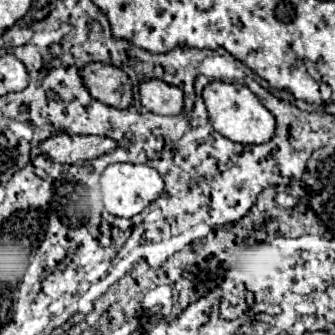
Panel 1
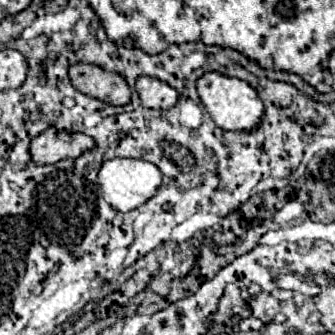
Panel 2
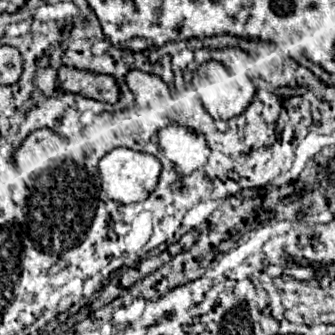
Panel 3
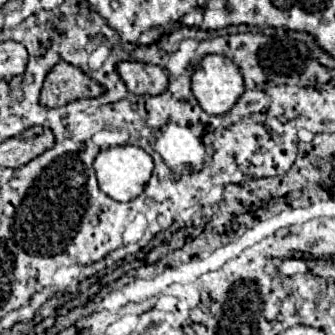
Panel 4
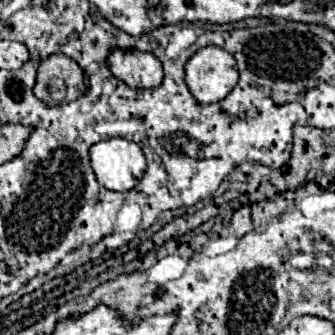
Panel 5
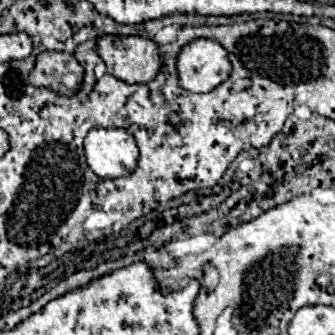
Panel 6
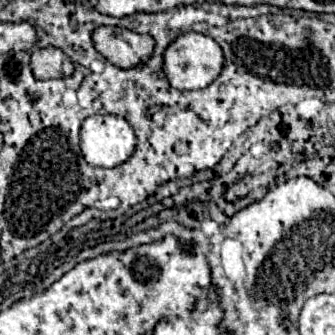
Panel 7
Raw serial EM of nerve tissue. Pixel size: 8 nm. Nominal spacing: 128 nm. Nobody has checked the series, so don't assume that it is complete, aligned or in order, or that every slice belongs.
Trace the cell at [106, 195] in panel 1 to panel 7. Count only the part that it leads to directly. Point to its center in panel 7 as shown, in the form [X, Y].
[107, 141]

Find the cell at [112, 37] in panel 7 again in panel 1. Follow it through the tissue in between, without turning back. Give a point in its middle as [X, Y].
[159, 97]

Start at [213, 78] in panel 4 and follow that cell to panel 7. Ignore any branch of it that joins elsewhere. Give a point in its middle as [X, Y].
[193, 62]

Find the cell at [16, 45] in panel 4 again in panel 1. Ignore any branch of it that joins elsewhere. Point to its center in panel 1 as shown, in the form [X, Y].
[8, 75]

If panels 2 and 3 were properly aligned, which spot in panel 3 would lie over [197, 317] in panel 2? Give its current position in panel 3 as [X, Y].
[200, 315]

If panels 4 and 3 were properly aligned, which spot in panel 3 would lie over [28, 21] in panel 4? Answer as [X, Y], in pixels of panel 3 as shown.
[25, 23]

